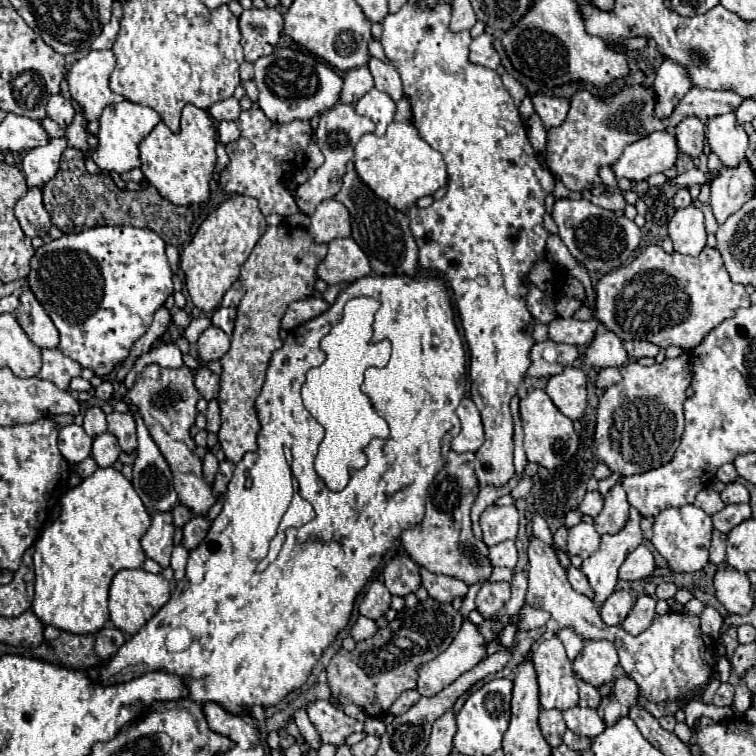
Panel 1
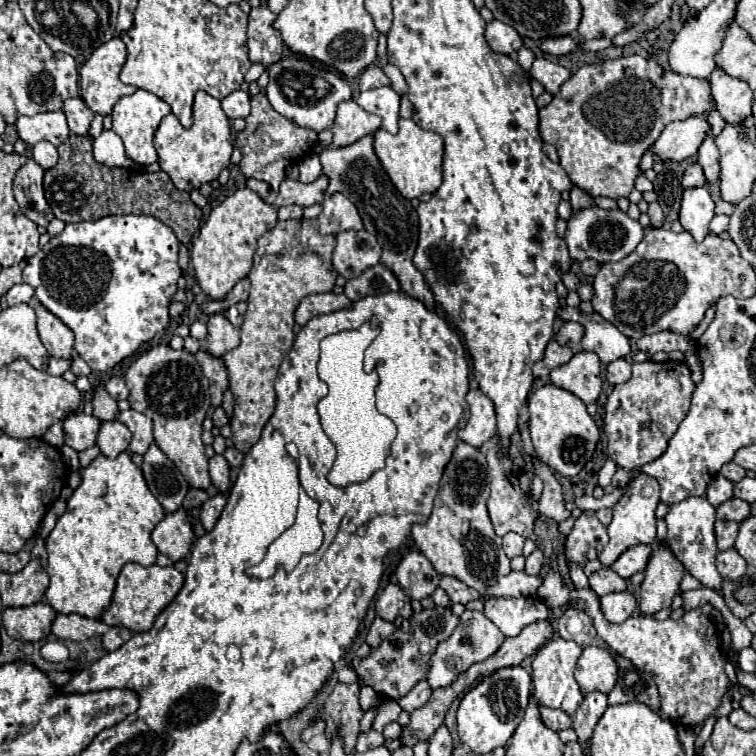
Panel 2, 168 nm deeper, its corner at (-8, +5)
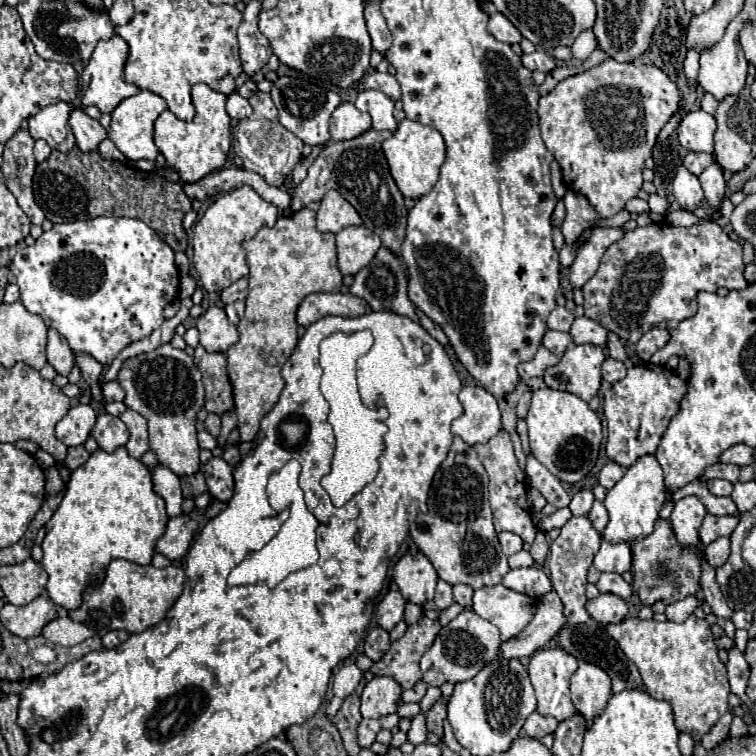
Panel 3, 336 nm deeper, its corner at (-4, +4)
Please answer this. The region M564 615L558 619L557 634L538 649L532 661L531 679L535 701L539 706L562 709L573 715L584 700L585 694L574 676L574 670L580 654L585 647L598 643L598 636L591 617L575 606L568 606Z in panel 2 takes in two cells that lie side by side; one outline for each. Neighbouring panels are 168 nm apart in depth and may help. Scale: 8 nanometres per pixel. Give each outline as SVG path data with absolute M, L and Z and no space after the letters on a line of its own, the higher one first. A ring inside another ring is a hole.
M568 606L564 615L558 619L557 634L565 640L572 640L583 650L598 643L598 636L591 617L575 606Z
M554 635L538 649L531 663L531 679L533 683L532 696L534 696L539 706L562 709L568 715L573 715L578 710L585 694L580 690L580 685L577 685L574 670L582 650L572 640L565 640L558 635Z

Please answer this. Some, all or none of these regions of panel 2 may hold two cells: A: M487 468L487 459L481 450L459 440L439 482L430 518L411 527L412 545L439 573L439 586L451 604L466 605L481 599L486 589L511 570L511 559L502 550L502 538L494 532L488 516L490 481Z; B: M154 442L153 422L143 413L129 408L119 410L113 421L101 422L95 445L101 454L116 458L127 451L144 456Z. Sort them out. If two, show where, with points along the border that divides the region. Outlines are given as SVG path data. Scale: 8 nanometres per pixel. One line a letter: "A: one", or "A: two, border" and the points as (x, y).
A: two, border (439, 576), (441, 574), (455, 576), (471, 586), (480, 596)
B: two, border (115, 419), (119, 420), (131, 432), (128, 450)

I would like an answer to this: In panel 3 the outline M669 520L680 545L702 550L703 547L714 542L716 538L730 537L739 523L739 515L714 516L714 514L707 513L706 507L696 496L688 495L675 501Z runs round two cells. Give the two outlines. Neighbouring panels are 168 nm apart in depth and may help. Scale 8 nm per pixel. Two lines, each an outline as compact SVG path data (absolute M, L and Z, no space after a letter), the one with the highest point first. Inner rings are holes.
M688 495L675 501L669 520L680 545L703 549L698 538L698 527L701 526L706 513L706 507L696 496Z
M706 513L706 517L698 527L698 538L703 547L714 542L716 538L730 537L736 525L739 523L739 515L714 516Z

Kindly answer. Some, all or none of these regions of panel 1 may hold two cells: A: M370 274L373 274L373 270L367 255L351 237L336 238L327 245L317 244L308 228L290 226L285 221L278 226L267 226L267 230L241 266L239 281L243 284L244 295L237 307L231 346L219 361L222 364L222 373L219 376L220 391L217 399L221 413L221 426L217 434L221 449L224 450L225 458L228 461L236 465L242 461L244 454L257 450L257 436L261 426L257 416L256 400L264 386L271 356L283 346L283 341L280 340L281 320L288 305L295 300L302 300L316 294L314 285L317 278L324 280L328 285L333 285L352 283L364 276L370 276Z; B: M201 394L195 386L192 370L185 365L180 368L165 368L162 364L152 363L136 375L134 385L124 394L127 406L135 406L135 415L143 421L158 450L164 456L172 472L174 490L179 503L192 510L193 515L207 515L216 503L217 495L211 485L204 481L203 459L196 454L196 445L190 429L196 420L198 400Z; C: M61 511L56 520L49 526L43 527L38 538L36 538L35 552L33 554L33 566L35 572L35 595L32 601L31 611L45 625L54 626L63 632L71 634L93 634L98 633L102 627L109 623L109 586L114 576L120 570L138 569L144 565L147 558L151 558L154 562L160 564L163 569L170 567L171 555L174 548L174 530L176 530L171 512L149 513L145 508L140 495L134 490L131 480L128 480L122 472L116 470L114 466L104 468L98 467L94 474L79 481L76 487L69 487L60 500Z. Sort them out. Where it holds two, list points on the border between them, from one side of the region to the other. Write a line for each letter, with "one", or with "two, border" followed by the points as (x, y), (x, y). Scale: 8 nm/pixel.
A: two, border (327, 245), (325, 255), (316, 268), (317, 277)
B: one
C: two, border (151, 513), (149, 525), (140, 538), (141, 548), (147, 557)

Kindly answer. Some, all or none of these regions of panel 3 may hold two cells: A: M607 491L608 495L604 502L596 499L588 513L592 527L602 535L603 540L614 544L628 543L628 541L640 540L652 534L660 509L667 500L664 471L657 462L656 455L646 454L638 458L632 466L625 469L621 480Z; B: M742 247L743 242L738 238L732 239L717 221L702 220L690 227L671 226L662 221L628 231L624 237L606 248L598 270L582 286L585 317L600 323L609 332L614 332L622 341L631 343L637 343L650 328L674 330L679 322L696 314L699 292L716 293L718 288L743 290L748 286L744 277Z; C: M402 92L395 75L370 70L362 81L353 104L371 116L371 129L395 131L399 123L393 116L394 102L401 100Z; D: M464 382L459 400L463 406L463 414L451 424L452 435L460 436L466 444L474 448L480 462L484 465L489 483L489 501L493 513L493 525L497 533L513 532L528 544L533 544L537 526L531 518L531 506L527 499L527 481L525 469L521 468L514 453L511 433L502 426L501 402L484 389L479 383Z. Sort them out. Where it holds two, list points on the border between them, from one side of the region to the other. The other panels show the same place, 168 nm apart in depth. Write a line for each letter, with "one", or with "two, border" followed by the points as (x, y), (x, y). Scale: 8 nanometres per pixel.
A: two, border (603, 502), (608, 519), (602, 534)
B: one
C: two, border (361, 88), (379, 89), (394, 101)
D: two, border (502, 429), (486, 441), (471, 445)

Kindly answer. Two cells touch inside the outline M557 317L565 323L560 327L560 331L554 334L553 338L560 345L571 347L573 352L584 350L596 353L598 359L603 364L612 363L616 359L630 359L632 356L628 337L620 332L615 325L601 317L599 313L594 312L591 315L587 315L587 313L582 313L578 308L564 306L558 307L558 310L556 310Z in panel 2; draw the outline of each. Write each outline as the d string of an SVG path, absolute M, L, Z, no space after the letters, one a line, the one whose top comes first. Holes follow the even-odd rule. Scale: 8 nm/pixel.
M564 306L556 310L557 317L564 322L576 321L583 325L581 350L596 353L601 363L609 364L616 359L630 359L632 356L628 337L599 313L587 315L578 308Z
M576 321L565 322L553 338L560 345L568 345L573 349L573 352L581 351L581 341L584 336L584 327Z

